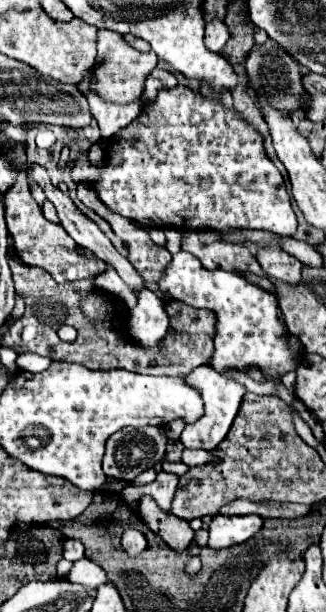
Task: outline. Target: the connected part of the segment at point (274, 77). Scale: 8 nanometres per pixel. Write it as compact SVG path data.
M269 38L257 42L245 56L245 70L247 70L249 92L257 104L261 98L265 98L269 100L269 104L285 112L289 118L295 112L305 112L305 104L309 104L309 92L305 92L301 84L303 80L301 64L297 64L297 60L293 60L293 56L285 52L285 48L281 48L279 44L273 44L273 40Z

